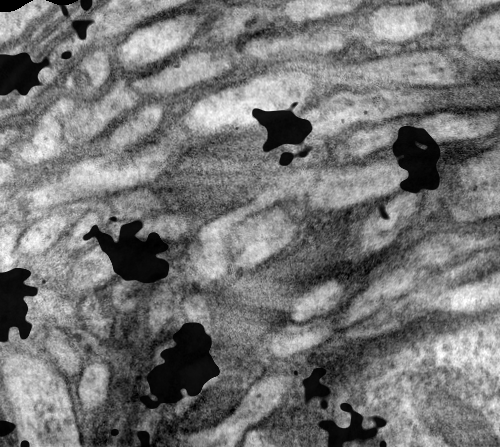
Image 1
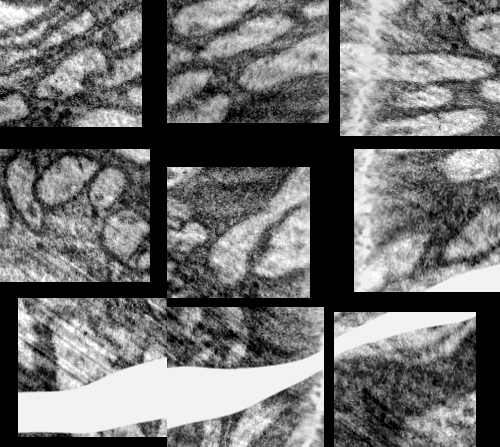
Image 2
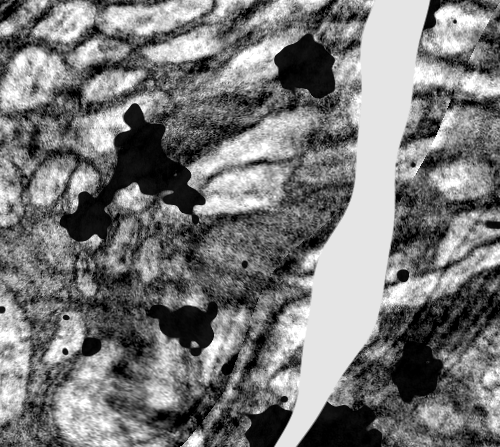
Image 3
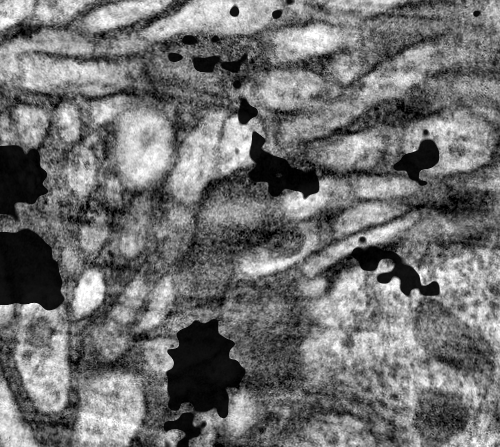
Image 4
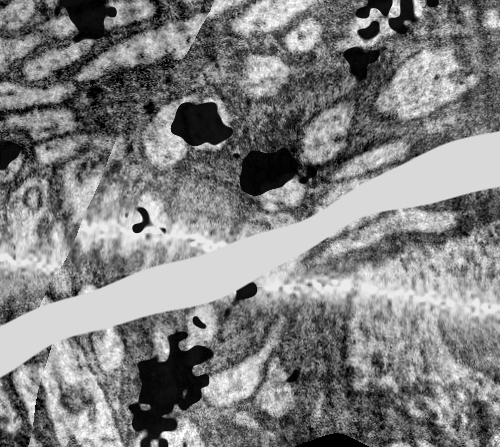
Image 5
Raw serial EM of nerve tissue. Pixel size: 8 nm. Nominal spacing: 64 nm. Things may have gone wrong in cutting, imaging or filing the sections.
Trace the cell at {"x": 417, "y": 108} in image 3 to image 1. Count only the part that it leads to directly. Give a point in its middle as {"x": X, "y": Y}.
{"x": 363, "y": 144}

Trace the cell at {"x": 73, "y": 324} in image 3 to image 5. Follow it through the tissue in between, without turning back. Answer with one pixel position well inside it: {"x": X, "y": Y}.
{"x": 108, "y": 340}

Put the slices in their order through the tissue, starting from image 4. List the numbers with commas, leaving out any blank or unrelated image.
4, 5, 1, 2, 3

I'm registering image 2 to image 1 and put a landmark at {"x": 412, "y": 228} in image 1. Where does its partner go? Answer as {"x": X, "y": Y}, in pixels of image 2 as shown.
{"x": 474, "y": 182}

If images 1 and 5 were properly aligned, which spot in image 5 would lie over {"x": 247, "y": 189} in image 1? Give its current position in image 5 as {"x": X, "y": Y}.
{"x": 204, "y": 71}

